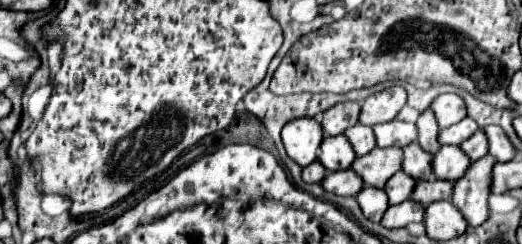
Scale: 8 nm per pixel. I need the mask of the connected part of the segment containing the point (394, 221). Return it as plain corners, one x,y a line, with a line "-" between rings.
408,200
408,202
402,202
402,204
390,206
380,224
384,228
404,228
410,222
424,222
424,212
426,212
424,204

